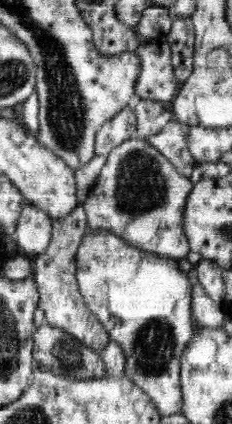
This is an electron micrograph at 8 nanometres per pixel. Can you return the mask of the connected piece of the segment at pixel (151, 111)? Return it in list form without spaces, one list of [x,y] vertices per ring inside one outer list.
[[[141,99],[135,107],[137,124],[134,137],[144,139],[148,135],[160,133],[169,121],[172,121],[172,112],[169,104],[150,99]]]

